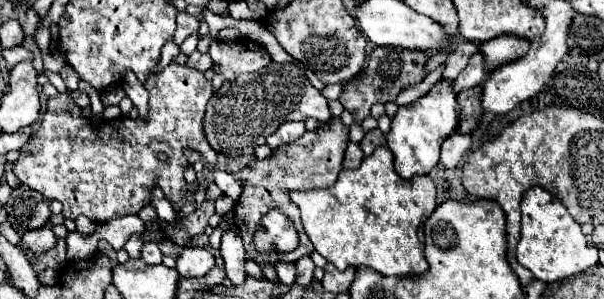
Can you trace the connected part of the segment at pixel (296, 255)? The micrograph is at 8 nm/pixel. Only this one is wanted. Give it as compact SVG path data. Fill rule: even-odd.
M331 119L329 125L321 125L317 131L307 131L301 139L287 143L283 147L273 149L271 157L263 159L263 161L253 161L249 167L241 169L237 173L237 179L243 183L243 193L235 205L235 225L237 231L245 243L245 251L247 251L247 259L253 259L260 266L262 264L270 264L275 266L277 262L285 261L285 263L295 263L305 255L311 255L313 243L309 241L309 237L303 231L303 223L299 217L299 207L291 205L291 191L297 189L313 189L313 187L325 188L335 184L337 173L341 171L341 161L343 161L343 153L345 147L349 143L349 129L343 127L341 119ZM271 209L281 209L291 221L295 221L295 229L299 233L299 247L291 253L285 255L261 254L257 253L257 249L253 247L253 233L255 227L259 225L259 219L271 211Z

